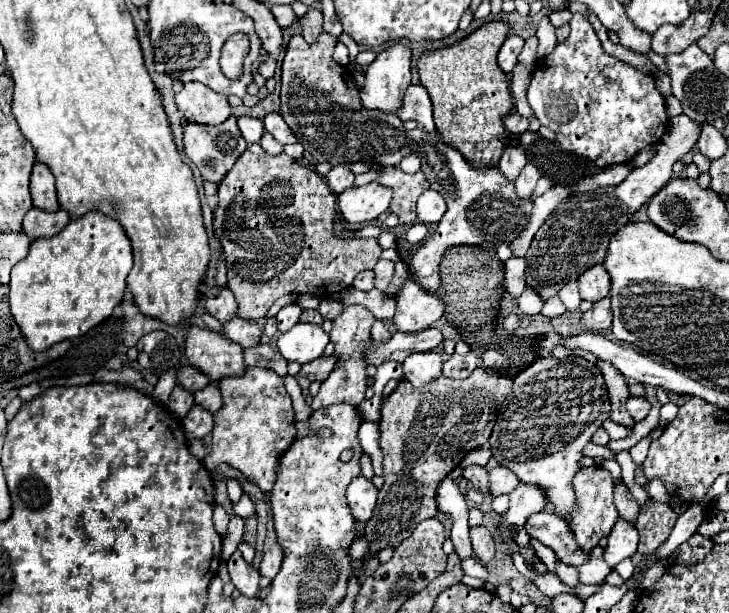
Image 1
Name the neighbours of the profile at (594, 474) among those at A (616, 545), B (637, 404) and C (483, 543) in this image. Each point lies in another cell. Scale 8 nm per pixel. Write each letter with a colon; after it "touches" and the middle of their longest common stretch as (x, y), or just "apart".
A: touches (613, 527)
B: apart
C: apart

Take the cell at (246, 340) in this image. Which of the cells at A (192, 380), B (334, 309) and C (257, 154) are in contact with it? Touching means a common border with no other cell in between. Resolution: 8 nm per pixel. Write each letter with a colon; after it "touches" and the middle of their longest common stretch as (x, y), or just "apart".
A: apart
B: apart
C: touches (247, 319)

